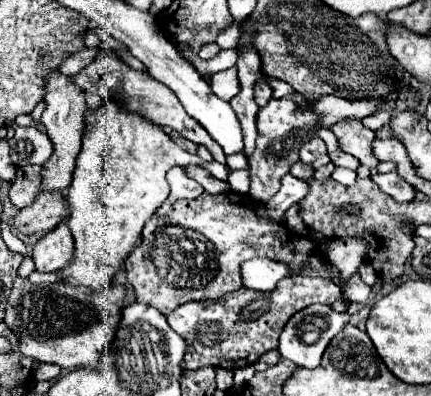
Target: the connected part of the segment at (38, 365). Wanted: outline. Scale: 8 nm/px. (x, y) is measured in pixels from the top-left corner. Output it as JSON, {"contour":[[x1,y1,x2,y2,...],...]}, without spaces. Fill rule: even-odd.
{"contour":[[35,362,33,364,33,378,35,380,53,380,61,372,59,366,55,364,45,364,45,362]]}

